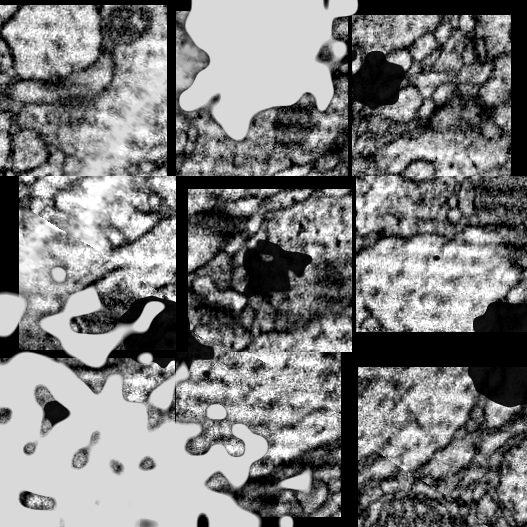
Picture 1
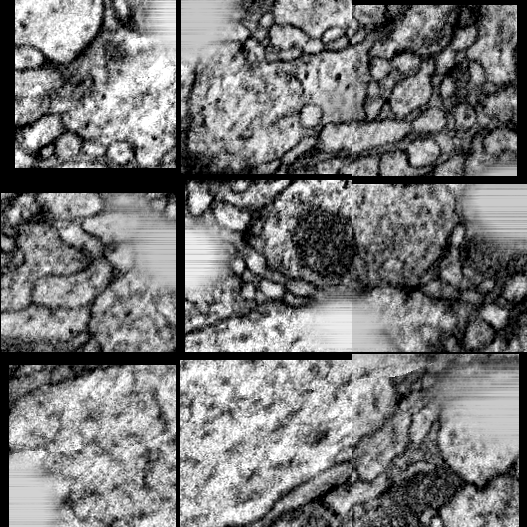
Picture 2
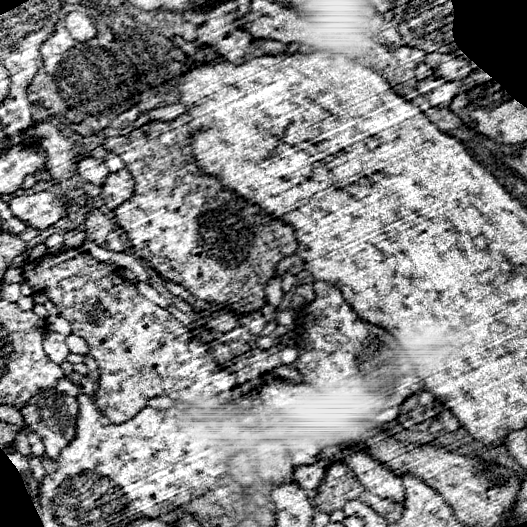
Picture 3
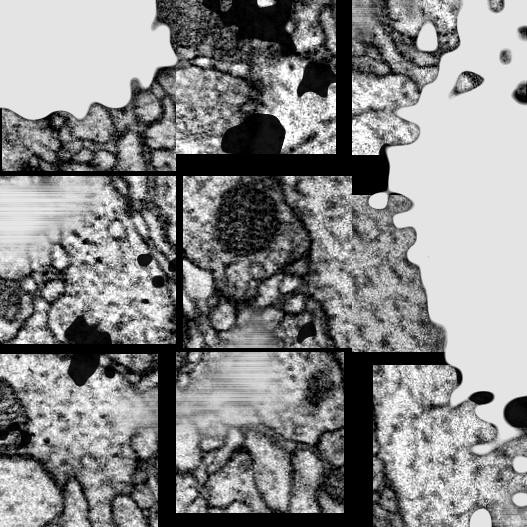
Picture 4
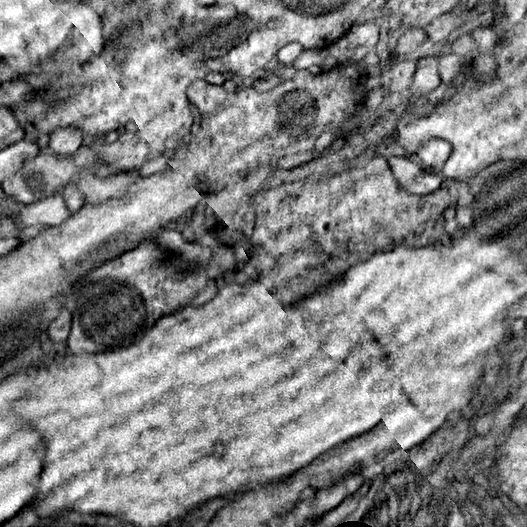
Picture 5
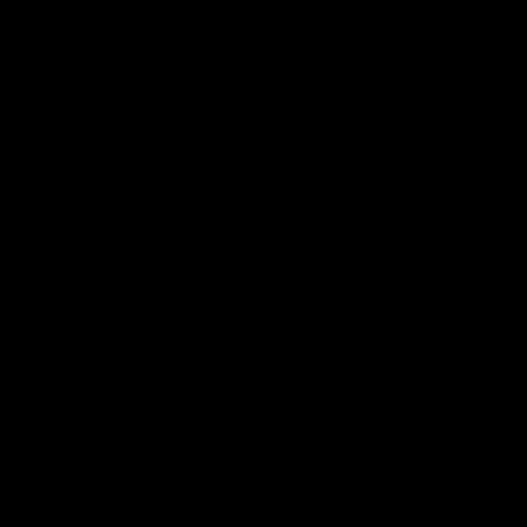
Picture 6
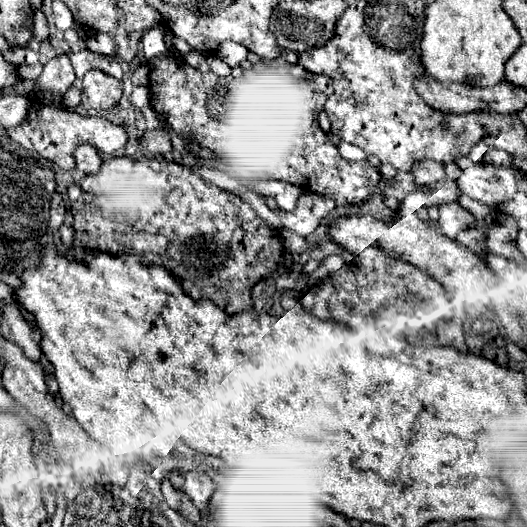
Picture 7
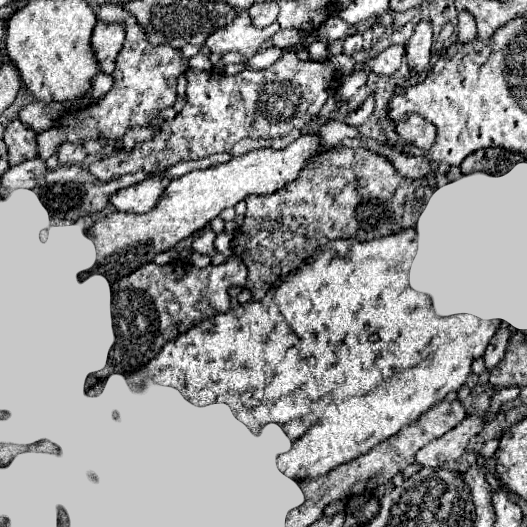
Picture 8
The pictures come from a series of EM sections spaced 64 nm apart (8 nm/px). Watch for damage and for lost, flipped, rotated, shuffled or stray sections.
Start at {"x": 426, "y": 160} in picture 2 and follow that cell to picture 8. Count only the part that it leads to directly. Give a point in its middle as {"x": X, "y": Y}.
{"x": 418, "y": 132}

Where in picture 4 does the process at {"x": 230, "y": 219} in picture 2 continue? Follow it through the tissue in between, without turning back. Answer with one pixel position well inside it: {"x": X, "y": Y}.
{"x": 223, "y": 318}

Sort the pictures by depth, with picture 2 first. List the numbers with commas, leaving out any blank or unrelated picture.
2, 4, 3, 7, 1, 5, 8

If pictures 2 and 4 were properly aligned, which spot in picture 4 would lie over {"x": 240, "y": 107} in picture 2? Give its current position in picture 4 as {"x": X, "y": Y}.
{"x": 111, "y": 303}

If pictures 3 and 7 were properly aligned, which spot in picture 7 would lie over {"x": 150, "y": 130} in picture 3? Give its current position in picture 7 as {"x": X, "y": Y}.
{"x": 76, "y": 230}

